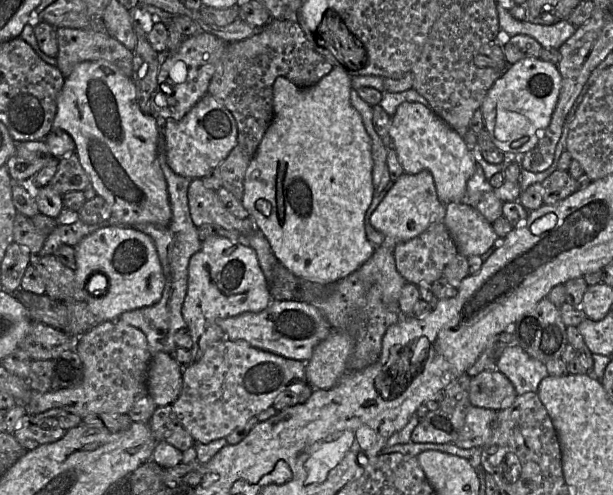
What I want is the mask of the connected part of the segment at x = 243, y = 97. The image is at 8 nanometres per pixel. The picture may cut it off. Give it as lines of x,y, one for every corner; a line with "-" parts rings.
271,19
259,33
228,43
214,73
208,93
221,102
237,123
237,142
219,164
222,186
237,199
244,194
246,169
273,118
273,84
278,76
286,77
299,86
317,83
333,65
312,48
297,21

